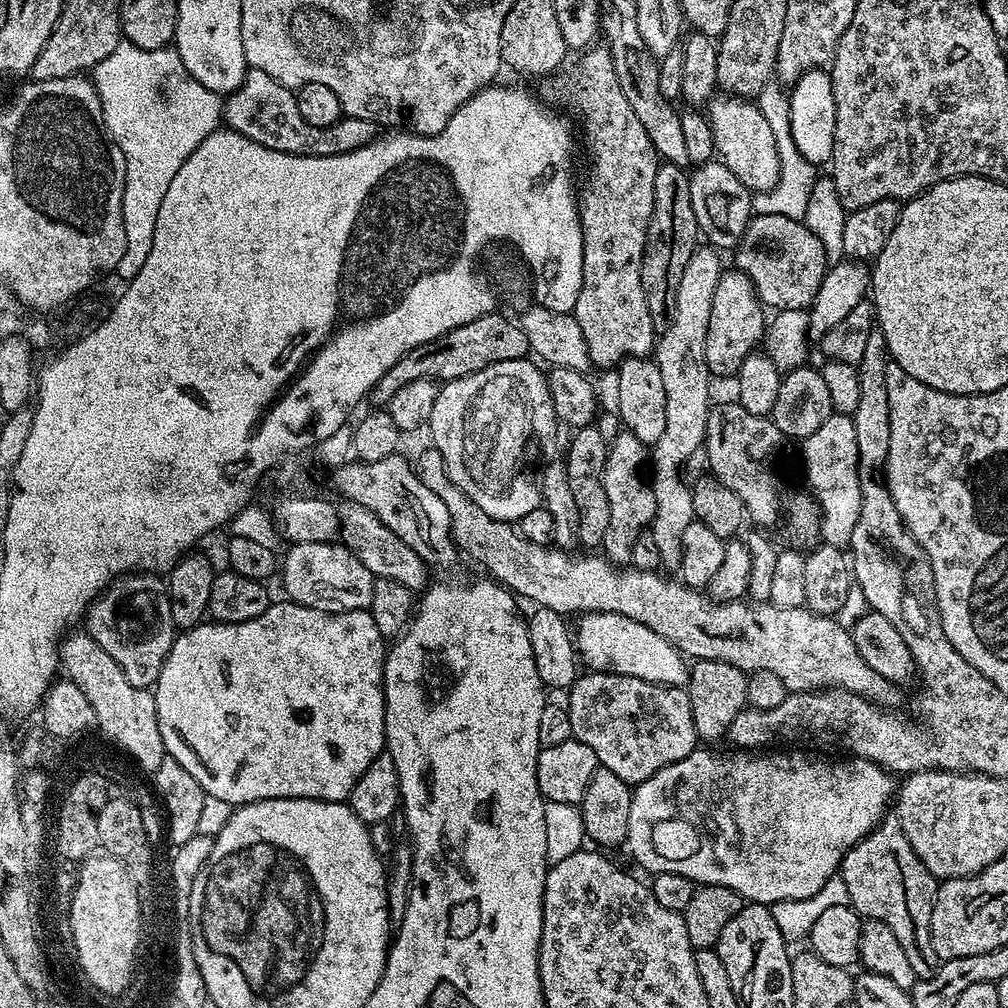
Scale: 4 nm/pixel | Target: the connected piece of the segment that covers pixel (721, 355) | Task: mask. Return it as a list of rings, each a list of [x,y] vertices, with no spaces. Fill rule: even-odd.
[[[739,270],[721,271],[714,302],[710,305],[710,330],[706,334],[706,366],[713,377],[735,377],[742,362],[765,339],[766,309],[756,296],[752,279]]]

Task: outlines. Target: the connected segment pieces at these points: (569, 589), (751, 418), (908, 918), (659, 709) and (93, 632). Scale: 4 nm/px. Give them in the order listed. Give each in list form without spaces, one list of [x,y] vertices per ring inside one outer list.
[[[431,446],[417,460],[414,460],[414,471],[420,481],[442,498],[446,510],[450,510],[452,523],[452,539],[457,549],[464,552],[472,560],[477,560],[485,568],[487,575],[497,584],[504,585],[509,592],[517,597],[525,596],[533,600],[533,605],[549,608],[561,614],[576,612],[617,612],[634,622],[642,622],[656,634],[662,634],[673,646],[680,649],[685,657],[696,660],[721,660],[741,668],[746,674],[753,672],[769,672],[778,674],[789,693],[810,692],[813,690],[843,690],[881,706],[892,706],[896,700],[897,685],[891,684],[882,674],[870,670],[866,662],[862,662],[862,654],[858,654],[858,646],[854,646],[854,638],[847,627],[839,624],[839,619],[831,616],[820,616],[805,606],[803,608],[783,608],[770,602],[753,602],[748,598],[714,602],[711,595],[688,587],[679,579],[671,580],[668,576],[646,568],[617,566],[600,554],[584,554],[588,556],[571,556],[571,551],[559,546],[539,544],[525,538],[515,523],[490,518],[482,506],[478,506],[450,478],[444,469],[442,454]]]
[[[716,402],[708,410],[702,452],[706,457],[707,467],[712,467],[709,468],[711,475],[722,481],[726,486],[730,486],[730,490],[734,490],[738,494],[738,498],[742,498],[747,519],[751,523],[753,520],[756,523],[753,525],[757,529],[767,530],[777,537],[780,535],[785,540],[783,543],[789,548],[811,550],[822,540],[820,534],[820,507],[807,491],[801,490],[799,492],[798,489],[791,488],[772,469],[772,455],[779,450],[780,443],[785,443],[785,440],[785,436],[778,430],[778,426],[774,426],[774,422],[768,416],[750,414],[737,402],[731,402],[731,404]]]
[[[888,814],[844,856],[839,876],[846,882],[848,904],[861,917],[886,922],[898,942],[906,949],[906,959],[917,980],[934,978],[942,961],[934,954],[934,942],[930,942],[930,914],[938,881],[922,866],[918,854],[910,846],[900,825],[899,815]]]
[[[588,670],[585,673],[585,676],[584,673],[577,675],[571,688],[567,689],[566,707],[570,714],[570,730],[573,737],[590,746],[590,750],[594,750],[599,767],[614,770],[618,778],[635,786],[653,776],[658,770],[697,751],[698,737],[694,726],[694,710],[683,687],[651,684],[642,678],[619,676],[616,672]]]
[[[137,570],[121,574],[93,600],[86,613],[86,631],[89,636],[122,666],[122,674],[126,674],[126,682],[130,686],[151,689],[156,683],[158,674],[162,674],[162,666],[172,649],[172,642],[178,635],[176,623],[172,620],[172,599],[168,597],[168,586],[163,575],[155,572]]]

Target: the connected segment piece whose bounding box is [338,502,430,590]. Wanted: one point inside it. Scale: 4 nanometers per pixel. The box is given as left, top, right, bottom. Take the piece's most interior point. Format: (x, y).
(388, 558)

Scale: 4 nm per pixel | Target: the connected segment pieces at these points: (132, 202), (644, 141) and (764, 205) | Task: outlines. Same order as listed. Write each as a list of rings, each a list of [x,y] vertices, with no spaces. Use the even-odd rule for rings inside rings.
[[[172,68],[172,76],[104,76],[96,87],[104,111],[104,126],[108,135],[122,150],[126,161],[126,182],[122,194],[122,222],[126,230],[126,254],[122,254],[122,262],[114,269],[115,275],[120,275],[124,282],[134,278],[138,270],[142,270],[142,262],[150,255],[150,246],[154,246],[154,222],[158,222],[158,206],[162,206],[162,198],[166,190],[170,190],[170,181],[174,174],[194,150],[211,132],[222,124],[222,100],[217,93],[208,92],[206,86],[197,81],[188,84],[184,80],[184,72],[180,68]],[[176,76],[180,76],[180,96],[176,100],[184,100],[184,104],[168,104],[168,108],[160,108],[164,100],[160,100],[160,88],[168,88],[168,84],[176,84]]]
[[[593,46],[572,68],[560,92],[568,104],[584,119],[584,144],[588,147],[588,181],[579,189],[580,225],[582,226],[582,290],[574,315],[589,351],[591,363],[597,368],[615,369],[628,357],[647,357],[658,339],[652,330],[650,310],[646,310],[646,294],[642,290],[642,258],[646,234],[654,210],[654,174],[661,161],[644,128],[644,123],[630,106],[624,85],[614,70],[607,46]]]
[[[769,82],[765,85],[755,97],[754,103],[766,118],[766,122],[770,122],[770,130],[774,130],[774,142],[778,146],[778,182],[769,192],[755,193],[752,207],[759,214],[782,214],[786,218],[803,220],[806,206],[809,205],[810,192],[814,189],[818,177],[817,165],[802,158],[802,154],[798,154],[798,146],[794,146],[794,134],[790,134],[786,92],[779,83]]]

